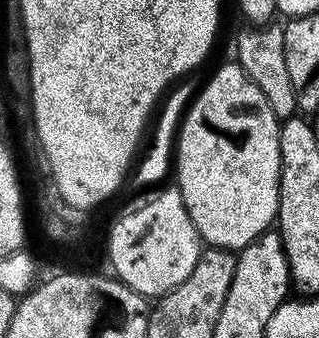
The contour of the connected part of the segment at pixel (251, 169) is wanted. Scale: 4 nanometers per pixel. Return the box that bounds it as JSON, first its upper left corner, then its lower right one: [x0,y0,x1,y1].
[173,62,281,252]

